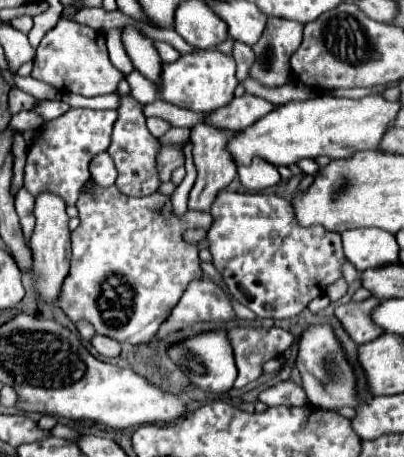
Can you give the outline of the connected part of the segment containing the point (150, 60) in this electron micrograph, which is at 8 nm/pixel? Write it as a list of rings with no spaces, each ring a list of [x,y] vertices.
[[[124,26],[124,28],[122,28],[122,44],[124,44],[124,50],[126,50],[126,54],[130,56],[134,68],[136,68],[142,76],[146,76],[150,82],[154,82],[154,84],[156,84],[156,90],[160,90],[160,78],[158,78],[158,74],[162,72],[162,60],[160,60],[156,48],[154,48],[154,40],[146,38],[146,36],[144,36],[138,28],[134,28],[134,26]]]

